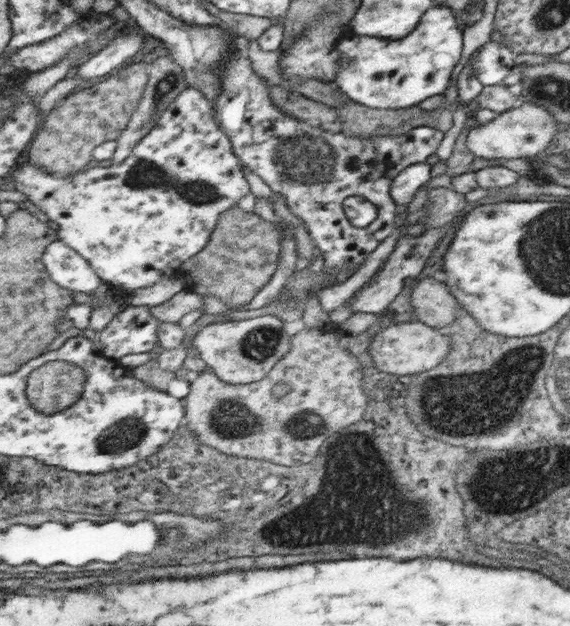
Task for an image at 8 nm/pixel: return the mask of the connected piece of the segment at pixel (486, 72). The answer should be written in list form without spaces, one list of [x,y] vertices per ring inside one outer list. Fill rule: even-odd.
[[[489,41],[472,52],[472,76],[482,86],[501,84],[501,80],[518,68],[513,63],[514,54],[501,43]]]

